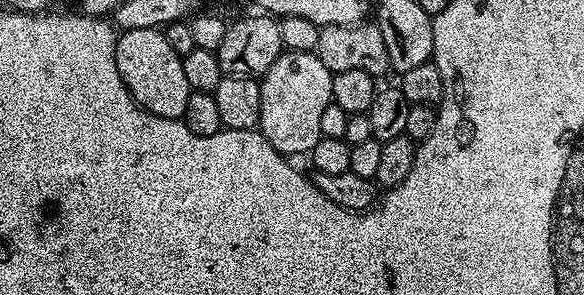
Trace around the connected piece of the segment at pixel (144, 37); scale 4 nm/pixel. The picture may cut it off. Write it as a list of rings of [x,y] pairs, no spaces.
[[[150,28],[119,32],[115,41],[115,53],[117,70],[138,107],[146,108],[161,118],[183,119],[192,88],[185,78],[183,57],[167,41],[166,31]]]

